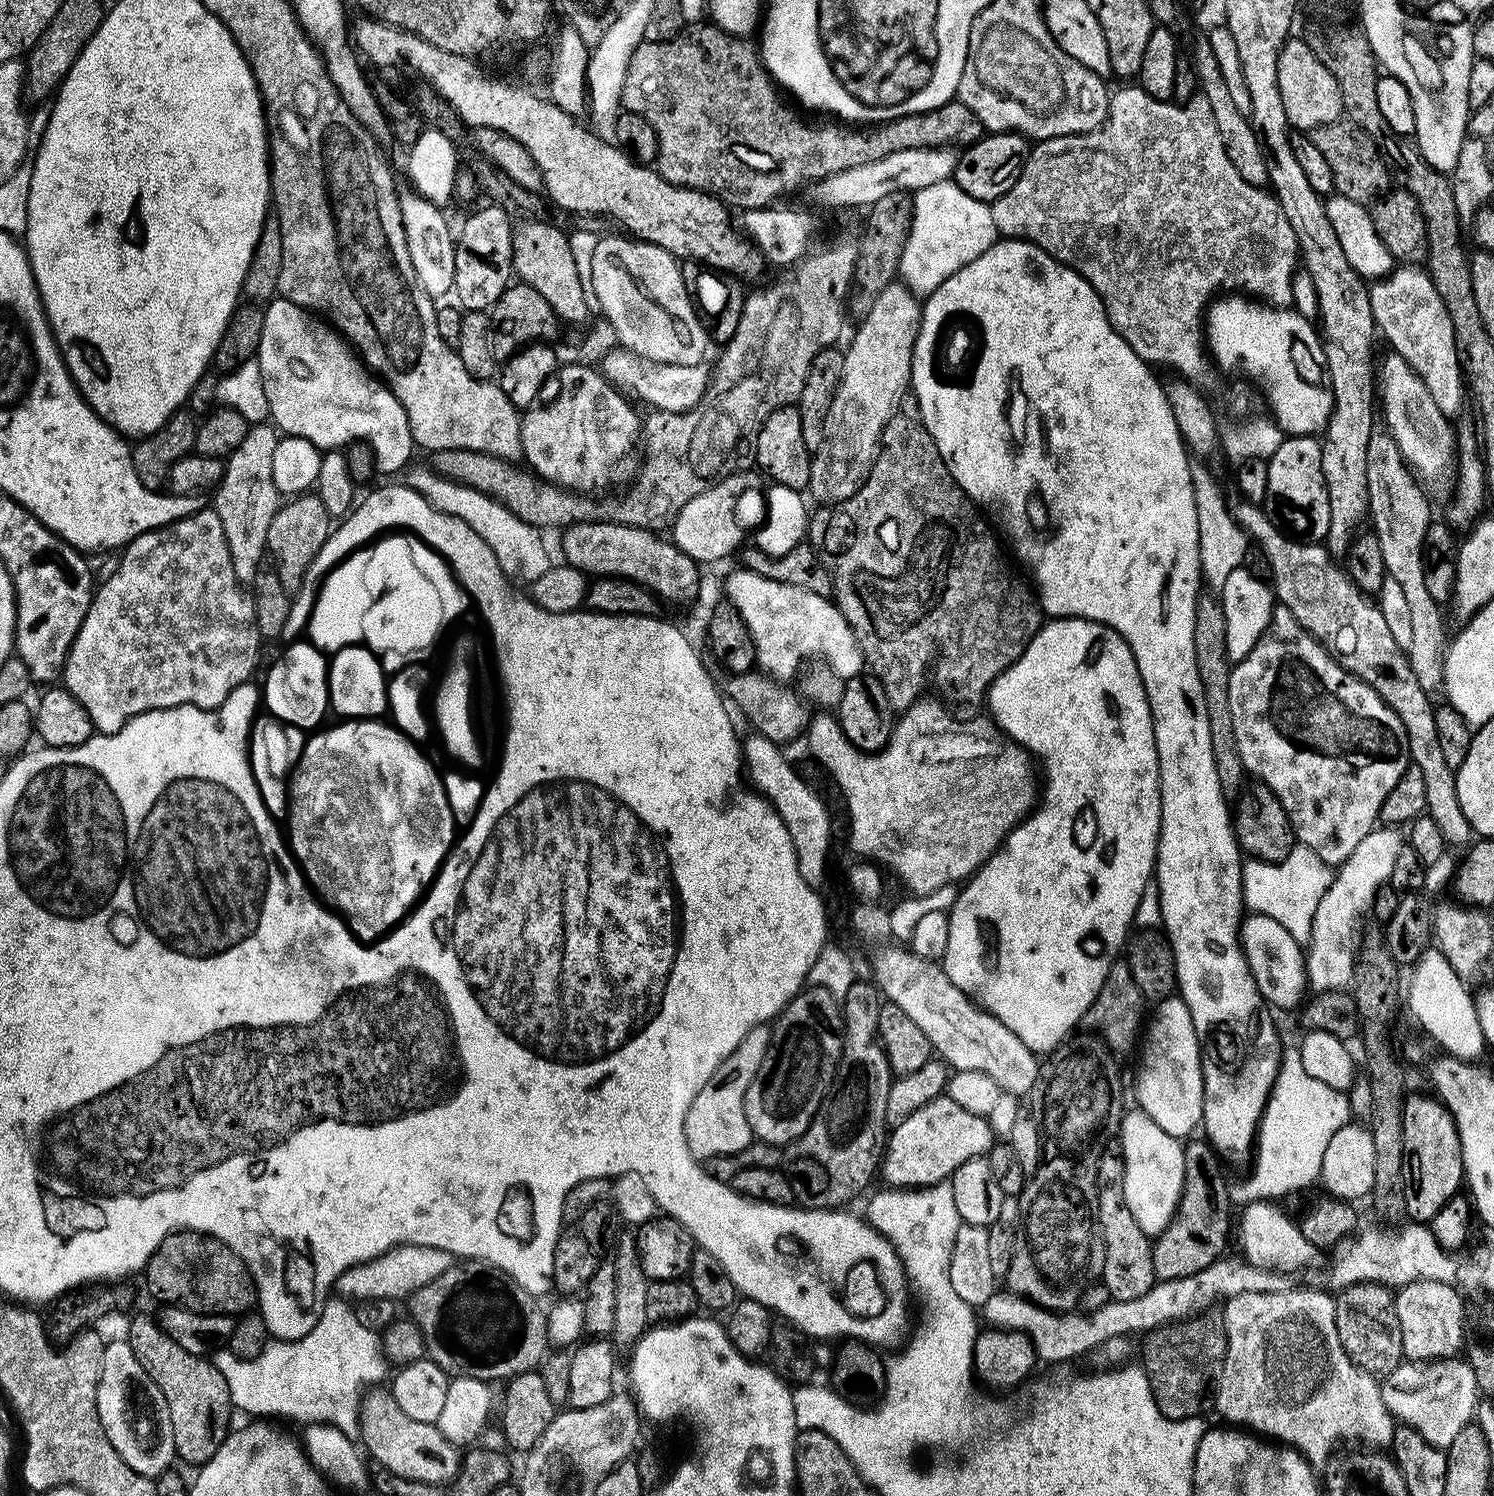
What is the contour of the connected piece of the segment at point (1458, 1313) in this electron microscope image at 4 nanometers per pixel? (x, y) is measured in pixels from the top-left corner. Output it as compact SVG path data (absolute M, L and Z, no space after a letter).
M1415 1280L1399 1289L1395 1297L1398 1326L1402 1326L1402 1346L1405 1357L1409 1361L1431 1361L1455 1357L1465 1347L1465 1297L1453 1285L1433 1280Z

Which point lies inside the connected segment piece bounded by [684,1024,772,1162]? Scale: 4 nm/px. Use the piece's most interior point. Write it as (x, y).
(715, 1125)

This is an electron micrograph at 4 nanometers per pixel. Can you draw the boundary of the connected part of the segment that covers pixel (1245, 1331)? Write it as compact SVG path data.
M1296 1286L1287 1292L1251 1292L1231 1297L1222 1308L1224 1329L1226 1330L1226 1358L1214 1393L1214 1408L1220 1411L1220 1416L1224 1419L1221 1421L1232 1426L1239 1426L1241 1429L1259 1434L1261 1437L1271 1438L1285 1446L1291 1446L1297 1452L1301 1452L1304 1459L1313 1466L1327 1465L1333 1455L1332 1447L1335 1446L1336 1440L1344 1440L1347 1436L1353 1436L1356 1440L1365 1440L1368 1443L1365 1445L1375 1446L1380 1450L1387 1449L1392 1443L1394 1427L1393 1416L1388 1412L1382 1398L1381 1381L1377 1377L1371 1376L1366 1370L1359 1368L1350 1358L1350 1354L1346 1354L1346 1350L1342 1346L1342 1338L1338 1338L1336 1301L1331 1295L1327 1296L1327 1294L1329 1295L1327 1291L1324 1292L1315 1292L1312 1288Z

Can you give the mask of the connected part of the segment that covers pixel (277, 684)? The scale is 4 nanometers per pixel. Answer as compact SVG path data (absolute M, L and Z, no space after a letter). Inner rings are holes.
M293 641L287 646L262 683L263 705L269 715L284 723L305 730L317 729L330 706L326 672L316 664L316 648L311 641Z

